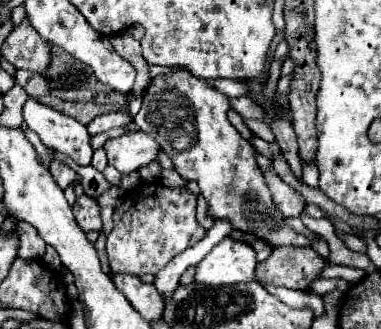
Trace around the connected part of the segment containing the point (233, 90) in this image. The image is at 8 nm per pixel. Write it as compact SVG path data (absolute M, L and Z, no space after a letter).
M217 79L217 81L211 81L211 85L221 93L225 93L229 99L243 97L243 91L249 89L245 81L229 81L229 79Z

